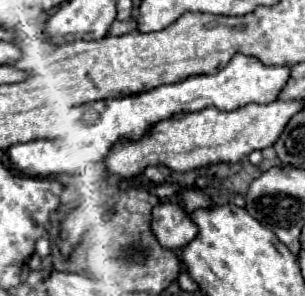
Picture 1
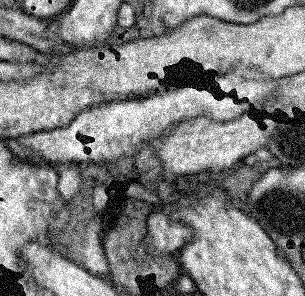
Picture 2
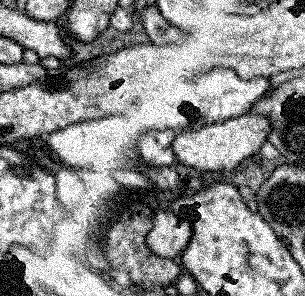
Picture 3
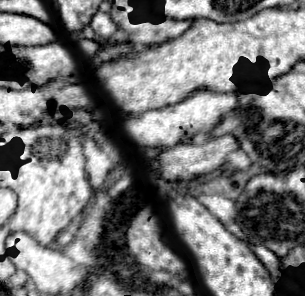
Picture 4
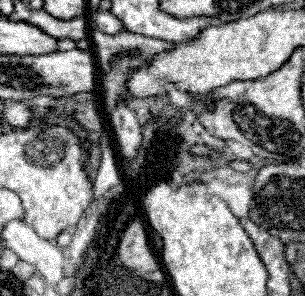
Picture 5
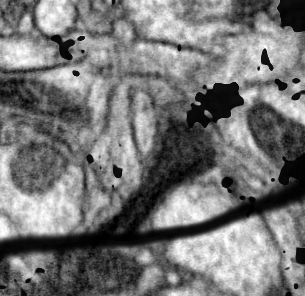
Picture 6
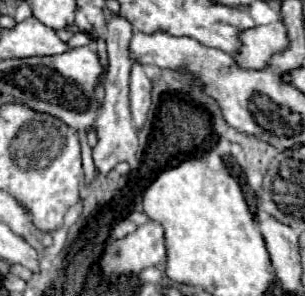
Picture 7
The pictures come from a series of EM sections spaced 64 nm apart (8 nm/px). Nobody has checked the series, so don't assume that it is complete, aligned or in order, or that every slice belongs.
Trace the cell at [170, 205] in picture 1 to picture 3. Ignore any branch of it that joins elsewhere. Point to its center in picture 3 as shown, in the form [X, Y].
[169, 237]

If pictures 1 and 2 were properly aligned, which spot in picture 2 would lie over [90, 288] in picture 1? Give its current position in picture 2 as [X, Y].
[88, 281]

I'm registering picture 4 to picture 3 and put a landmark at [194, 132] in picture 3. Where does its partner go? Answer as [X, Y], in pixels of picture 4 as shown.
[158, 150]

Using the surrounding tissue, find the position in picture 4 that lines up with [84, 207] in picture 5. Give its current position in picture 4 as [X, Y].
[88, 201]

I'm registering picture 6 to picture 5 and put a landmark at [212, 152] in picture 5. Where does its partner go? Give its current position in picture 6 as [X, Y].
[230, 164]

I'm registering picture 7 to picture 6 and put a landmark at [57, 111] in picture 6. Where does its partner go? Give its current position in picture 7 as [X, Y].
[55, 98]

